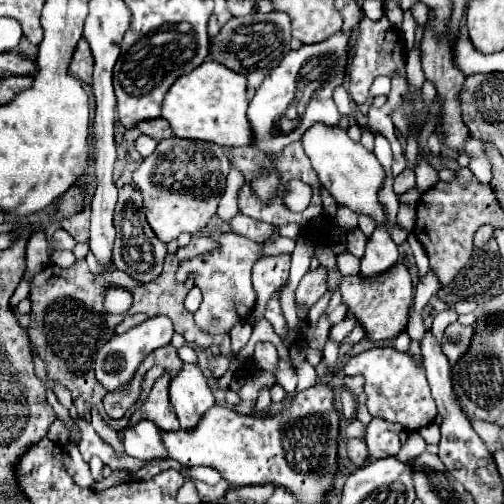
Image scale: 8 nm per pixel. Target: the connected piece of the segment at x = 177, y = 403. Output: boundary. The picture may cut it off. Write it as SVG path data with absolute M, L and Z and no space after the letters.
M184 362L176 376L170 380L170 402L178 414L180 428L192 428L200 420L204 410L214 406L214 394L206 382L206 376L196 364Z

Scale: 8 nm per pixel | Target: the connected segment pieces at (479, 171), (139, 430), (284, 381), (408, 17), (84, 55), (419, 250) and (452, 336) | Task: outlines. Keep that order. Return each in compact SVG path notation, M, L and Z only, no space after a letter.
M468 138L464 150L466 150L468 156L470 156L470 166L468 166L468 168L472 170L472 174L474 174L482 184L490 184L490 176L492 176L492 174L490 174L490 162L488 162L488 158L486 158L480 142L478 142L476 138Z
M140 420L134 426L124 428L124 450L128 456L140 460L154 460L154 458L168 458L162 442L160 442L160 428L154 422Z
M280 360L280 364L278 364L278 374L276 374L276 378L278 378L278 384L288 392L288 394L292 394L294 390L296 390L296 370L294 368L290 368L286 362L282 362Z
M410 10L404 12L404 22L402 22L402 28L400 28L400 34L404 38L404 46L406 50L410 50L414 46L414 32L416 32L416 20L412 16Z
M80 38L74 54L72 54L72 60L70 60L70 72L74 76L78 76L82 82L90 82L90 76L92 76L92 52L90 52L90 46L84 38Z
M410 234L408 236L408 244L410 244L410 248L412 248L412 252L414 252L414 258L416 258L416 266L418 266L418 270L420 270L420 278L428 272L428 254L426 254L426 250L422 248L422 244L420 244L420 240L414 236L414 234Z
M452 322L446 332L444 332L444 344L442 344L442 352L448 356L450 362L456 362L456 358L460 358L460 354L464 354L464 350L470 344L472 338L472 326L462 326L458 322Z

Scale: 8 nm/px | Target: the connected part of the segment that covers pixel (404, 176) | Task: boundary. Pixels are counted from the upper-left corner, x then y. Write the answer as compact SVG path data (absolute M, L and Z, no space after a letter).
M406 168L402 174L398 174L398 176L394 178L394 192L396 192L396 194L402 194L404 190L410 190L414 184L416 184L416 180L414 180L414 170L412 170L412 168Z

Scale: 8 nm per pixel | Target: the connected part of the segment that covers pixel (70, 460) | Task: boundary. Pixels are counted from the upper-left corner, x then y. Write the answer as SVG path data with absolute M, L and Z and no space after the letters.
M66 442L64 444L64 452L68 452L68 458L64 458L64 462L68 464L68 474L74 478L74 482L78 482L78 486L88 488L94 482L94 478L90 474L88 464L82 460L78 448L74 444L68 444Z

